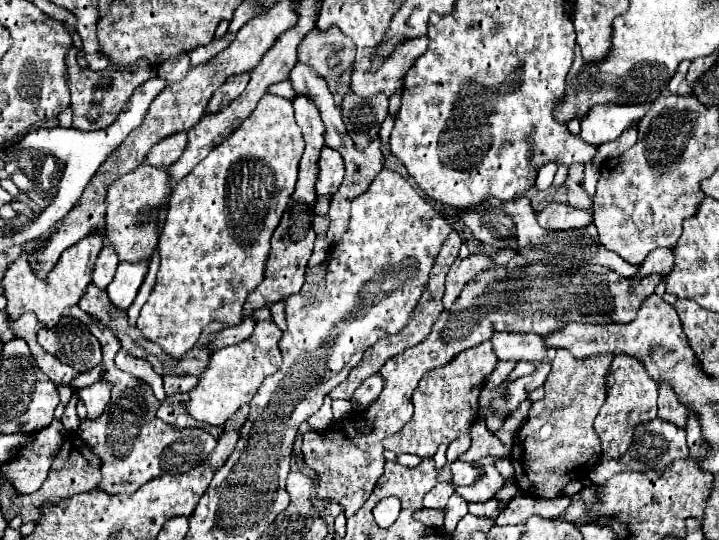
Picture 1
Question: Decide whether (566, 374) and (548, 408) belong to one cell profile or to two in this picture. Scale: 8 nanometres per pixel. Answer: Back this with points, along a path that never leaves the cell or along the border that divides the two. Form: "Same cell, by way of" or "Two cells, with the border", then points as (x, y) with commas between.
Same cell, by way of (556, 399)

